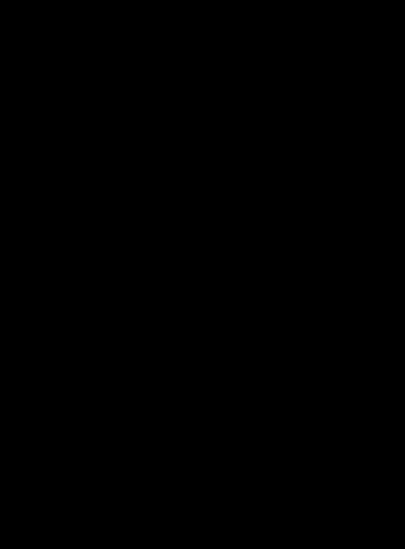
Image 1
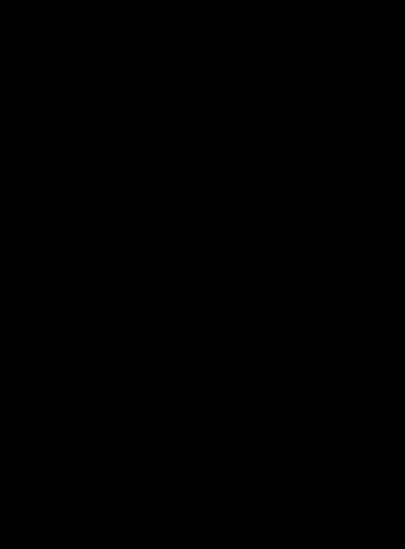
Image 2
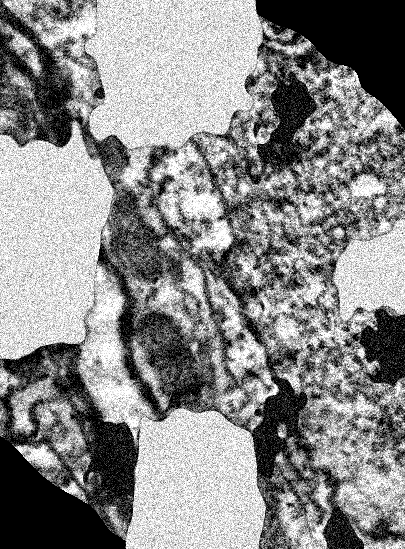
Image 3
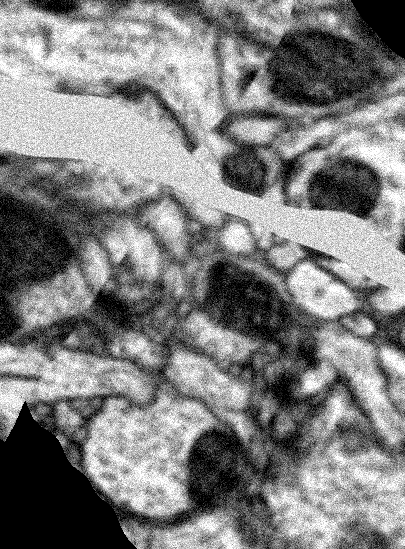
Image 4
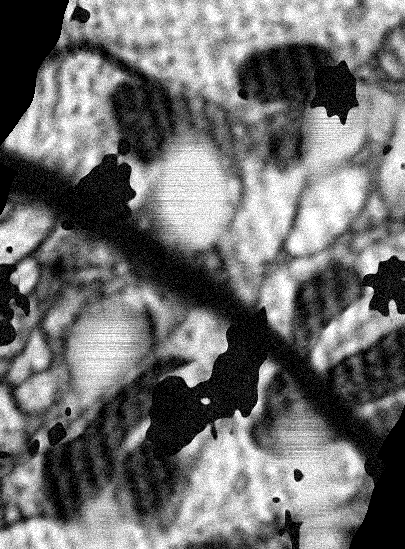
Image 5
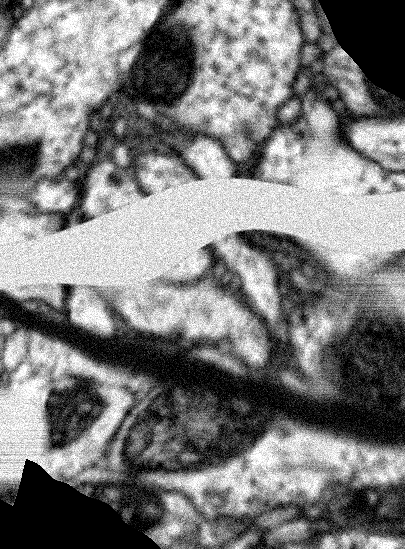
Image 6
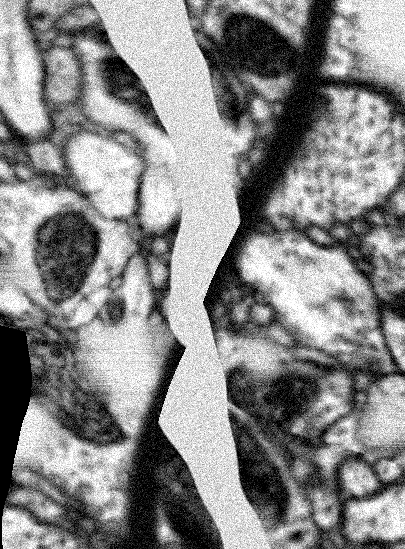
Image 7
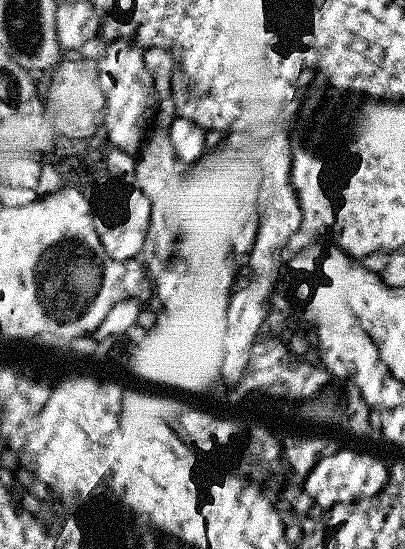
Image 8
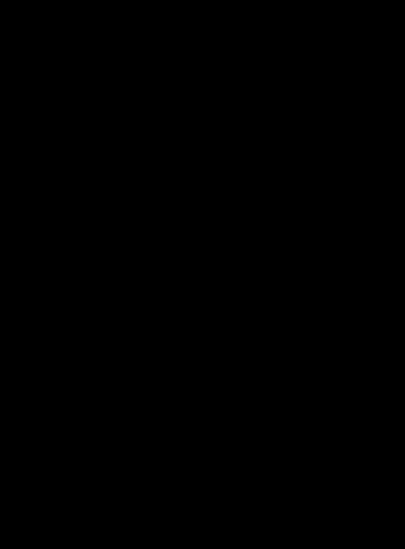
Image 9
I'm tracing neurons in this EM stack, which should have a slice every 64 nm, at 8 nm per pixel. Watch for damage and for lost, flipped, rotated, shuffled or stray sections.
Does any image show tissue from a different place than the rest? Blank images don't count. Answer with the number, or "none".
3

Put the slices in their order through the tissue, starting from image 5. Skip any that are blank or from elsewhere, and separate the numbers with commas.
5, 7, 6, 8, 4

